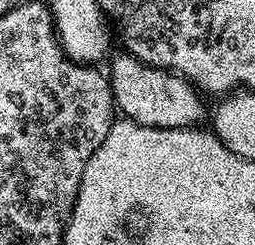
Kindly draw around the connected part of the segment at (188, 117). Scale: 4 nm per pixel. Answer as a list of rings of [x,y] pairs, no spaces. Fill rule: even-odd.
[[[118,52],[117,58],[112,58],[113,66],[107,69],[109,86],[113,92],[113,104],[116,112],[122,118],[139,123],[143,127],[163,127],[164,129],[187,129],[202,124],[205,117],[205,105],[202,94],[194,89],[184,77],[176,76],[168,69],[152,69],[151,66],[142,63],[138,57],[132,57],[130,53]]]

